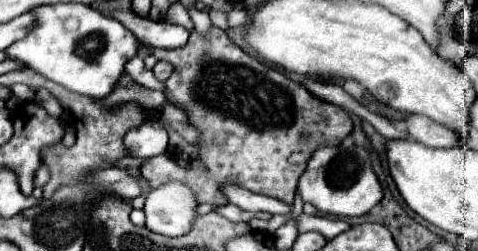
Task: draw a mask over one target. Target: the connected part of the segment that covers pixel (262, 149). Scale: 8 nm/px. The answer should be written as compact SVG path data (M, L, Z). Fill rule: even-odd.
M212 28L208 38L192 32L188 44L178 50L150 50L140 46L140 54L154 54L158 60L170 60L174 72L166 80L166 98L174 106L186 110L190 122L202 132L198 148L204 170L178 168L174 158L166 152L140 168L140 174L148 180L150 188L162 186L168 178L180 180L196 192L198 202L222 206L226 204L226 198L218 186L230 182L250 192L292 204L298 178L302 176L310 154L318 146L340 144L352 132L350 114L346 110L314 98L306 88L288 80L282 72L276 72L276 68L258 62L236 46L220 28ZM276 102L288 116L295 118L294 122L276 124ZM302 132L308 136L306 140L300 138Z

